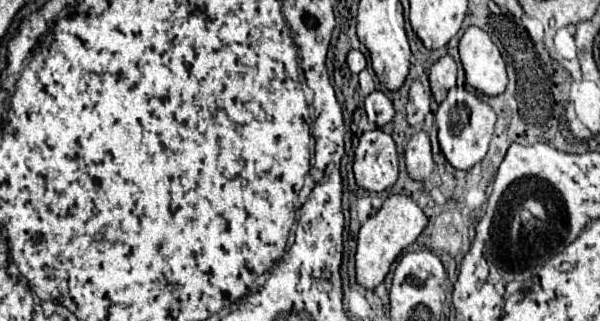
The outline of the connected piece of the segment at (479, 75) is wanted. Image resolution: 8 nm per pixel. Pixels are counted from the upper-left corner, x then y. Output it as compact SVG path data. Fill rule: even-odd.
M470 26L458 44L466 82L486 94L496 96L506 90L506 64L492 38L478 26Z

